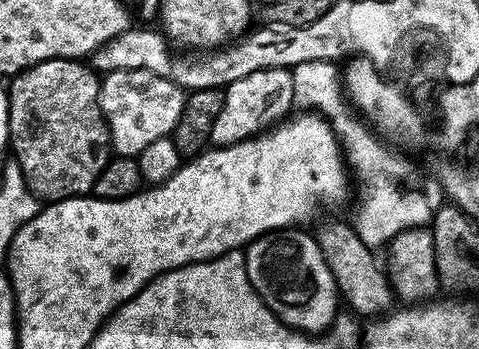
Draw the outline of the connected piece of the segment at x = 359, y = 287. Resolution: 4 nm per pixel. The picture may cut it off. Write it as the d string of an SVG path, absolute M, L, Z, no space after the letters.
M335 222L325 230L318 232L317 239L329 268L333 270L334 280L338 284L342 299L357 312L370 317L376 312L386 311L393 301L393 289L388 275L379 268L372 247L360 238L350 223Z

